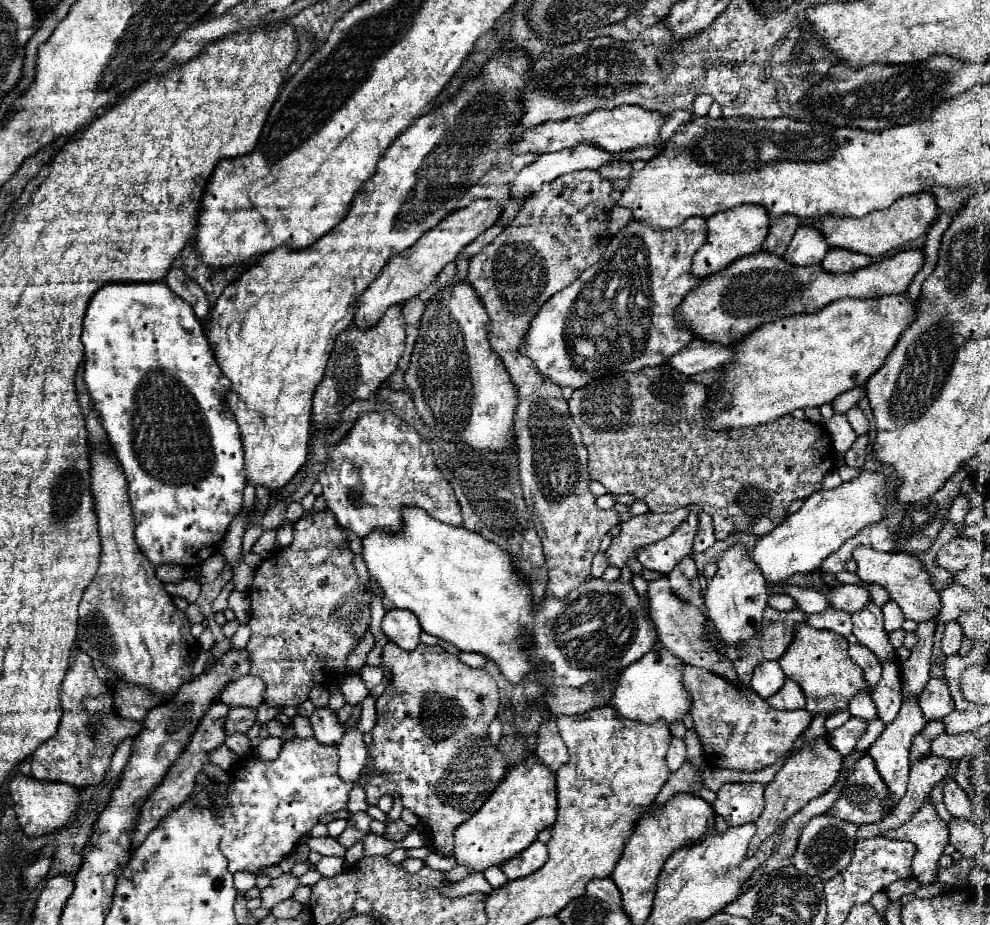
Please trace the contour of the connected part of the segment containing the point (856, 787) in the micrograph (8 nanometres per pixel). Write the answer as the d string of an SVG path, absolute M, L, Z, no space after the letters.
M865 754L849 780L845 780L839 800L827 814L857 826L865 822L881 822L895 808L889 806L883 810L883 798L887 798L887 786L883 786L883 778L879 778L875 764L869 754Z

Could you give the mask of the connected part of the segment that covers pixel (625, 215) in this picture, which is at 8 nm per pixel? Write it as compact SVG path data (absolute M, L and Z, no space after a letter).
M615 204L615 208L613 208L613 214L611 214L611 226L609 226L609 230L607 230L607 234L609 236L613 236L613 234L617 234L627 222L631 220L631 210L627 210L627 208L623 208L623 206L617 206Z

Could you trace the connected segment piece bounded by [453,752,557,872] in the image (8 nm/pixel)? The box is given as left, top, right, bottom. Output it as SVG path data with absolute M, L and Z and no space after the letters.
M525 752L525 760L507 770L481 810L477 810L463 826L459 826L459 830L455 830L453 856L457 864L483 872L493 864L503 864L513 858L527 848L541 830L553 826L557 818L555 780L555 774L545 770L543 762L535 758L535 752Z

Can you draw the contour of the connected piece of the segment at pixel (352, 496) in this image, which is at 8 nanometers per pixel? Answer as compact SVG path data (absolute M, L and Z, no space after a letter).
M363 412L347 432L347 436L333 446L327 446L327 460L323 470L319 472L319 482L325 488L323 498L327 500L327 508L335 514L337 522L343 528L353 530L359 538L367 536L375 528L385 530L399 530L401 506L419 506L435 520L457 524L461 526L461 510L457 504L457 498L453 494L451 484L443 478L443 474L437 470L433 454L427 446L427 442L401 418L397 418L393 412Z

